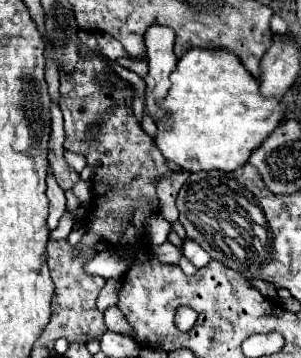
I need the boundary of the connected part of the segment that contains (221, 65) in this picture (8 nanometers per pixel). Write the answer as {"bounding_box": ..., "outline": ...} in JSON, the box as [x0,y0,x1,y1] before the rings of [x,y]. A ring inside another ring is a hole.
{"bounding_box":[157,47,285,171],"outline":[[[195,47],[183,55],[175,71],[171,73],[171,89],[159,105],[169,113],[157,125],[157,147],[167,161],[187,171],[235,171],[243,167],[251,153],[281,125],[285,115],[285,103],[277,97],[263,97],[259,81],[243,67],[241,59],[225,49],[201,49]]]}

